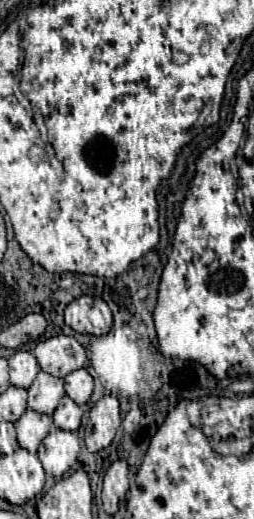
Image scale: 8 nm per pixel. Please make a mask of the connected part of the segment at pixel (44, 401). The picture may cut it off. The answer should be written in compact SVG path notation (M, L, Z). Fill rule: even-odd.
M39 371L39 377L35 377L33 385L29 387L29 409L45 413L45 415L53 415L53 411L57 409L59 401L65 397L65 389L63 389L63 379L53 377L45 371Z

